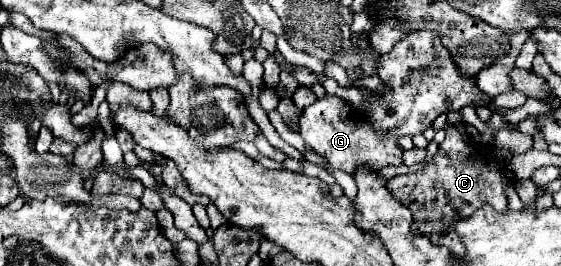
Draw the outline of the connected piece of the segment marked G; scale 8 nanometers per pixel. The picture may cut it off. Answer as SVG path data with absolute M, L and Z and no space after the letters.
M319 82L311 84L309 90L317 96L317 98L323 98L323 100L315 100L311 106L307 106L303 112L301 112L301 130L299 134L307 140L307 144L317 152L321 154L323 158L327 158L327 162L337 168L337 170L343 170L343 172L349 172L353 174L353 168L355 164L369 164L369 168L373 168L375 172L393 164L393 166L401 166L403 160L403 150L397 146L397 140L393 140L393 136L385 138L385 140L377 140L375 132L369 128L369 122L351 122L351 120L343 120L341 116L333 116L333 114L325 114L325 106L345 106L341 104L341 98L333 100L333 104L329 104L329 100L325 100L327 93L325 88Z

